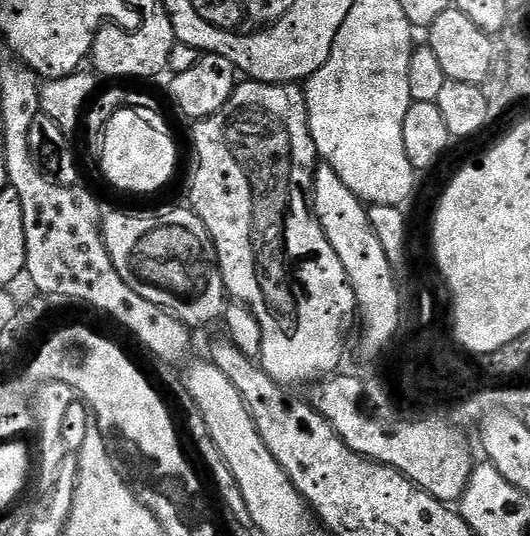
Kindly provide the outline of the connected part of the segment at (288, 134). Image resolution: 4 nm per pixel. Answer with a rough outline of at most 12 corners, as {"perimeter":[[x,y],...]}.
{"perimeter":[[297,83],[197,120],[191,211],[276,382],[333,376],[354,286]]}

